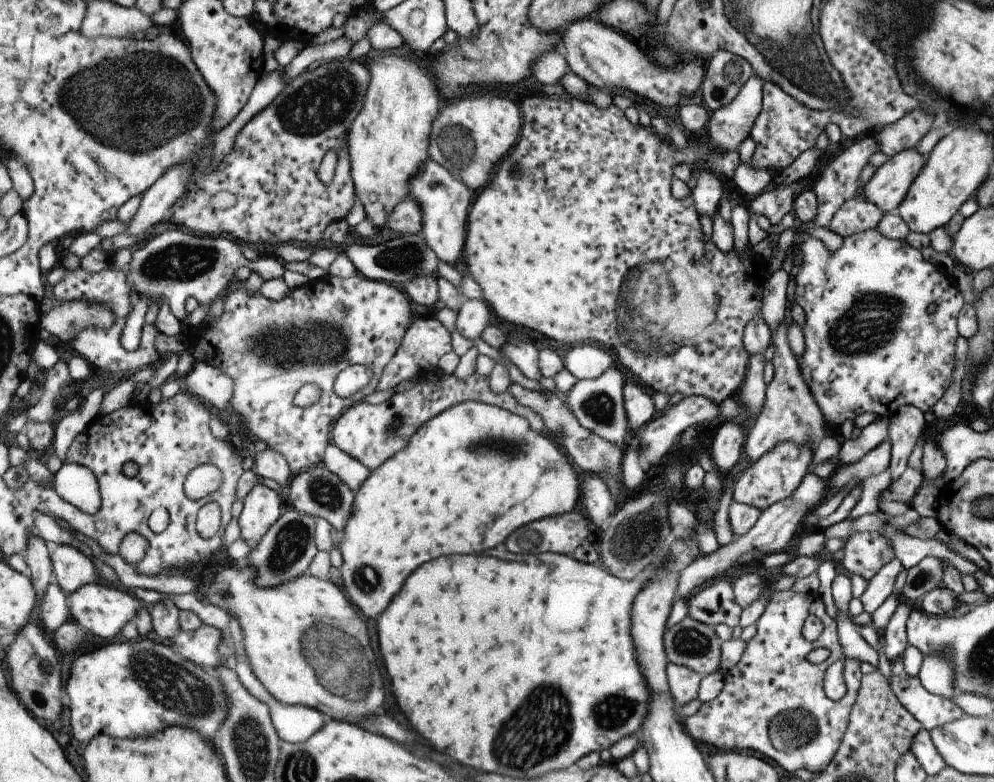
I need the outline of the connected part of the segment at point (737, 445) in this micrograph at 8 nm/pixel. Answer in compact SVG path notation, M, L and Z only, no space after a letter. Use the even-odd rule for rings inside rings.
M721 424L717 432L713 432L709 440L709 456L713 458L713 464L717 466L719 474L727 474L733 464L737 464L739 454L745 446L745 432L739 424Z

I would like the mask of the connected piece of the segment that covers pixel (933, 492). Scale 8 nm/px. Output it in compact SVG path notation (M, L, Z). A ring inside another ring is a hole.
M925 442L923 444L923 458L921 458L921 472L925 474L925 486L921 486L909 506L921 516L921 518L935 518L937 516L937 498L939 498L939 490L935 488L935 478L943 476L947 464L943 458L943 452L937 448L937 444L933 442Z

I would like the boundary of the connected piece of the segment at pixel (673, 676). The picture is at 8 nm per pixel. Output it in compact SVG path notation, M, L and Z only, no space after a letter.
M667 664L667 680L669 680L669 690L675 700L677 708L687 706L691 700L701 698L699 694L699 684L701 676L685 666L677 664Z

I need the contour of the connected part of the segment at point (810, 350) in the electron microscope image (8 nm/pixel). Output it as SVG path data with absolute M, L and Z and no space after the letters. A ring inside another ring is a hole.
M867 230L861 234L853 234L849 238L843 238L843 246L837 252L829 252L823 242L819 238L807 238L797 246L797 254L803 256L803 264L801 270L795 276L795 300L797 306L803 310L805 316L805 326L803 326L803 336L805 336L805 352L803 356L795 356L799 362L799 370L801 376L805 378L811 394L815 396L815 402L819 404L825 420L827 420L827 428L835 434L837 428L849 418L855 420L859 414L875 414L877 418L891 418L891 414L895 412L895 408L901 406L915 406L917 410L921 410L923 414L927 410L931 410L935 406L935 402L945 394L945 390L951 386L953 380L953 368L955 368L955 340L959 338L957 334L957 312L963 306L963 296L957 290L955 282L941 274L937 270L937 266L925 262L921 258L921 252L911 248L905 240L889 240L885 236L881 236L877 230ZM935 304L935 310L931 314L927 314L927 306Z

